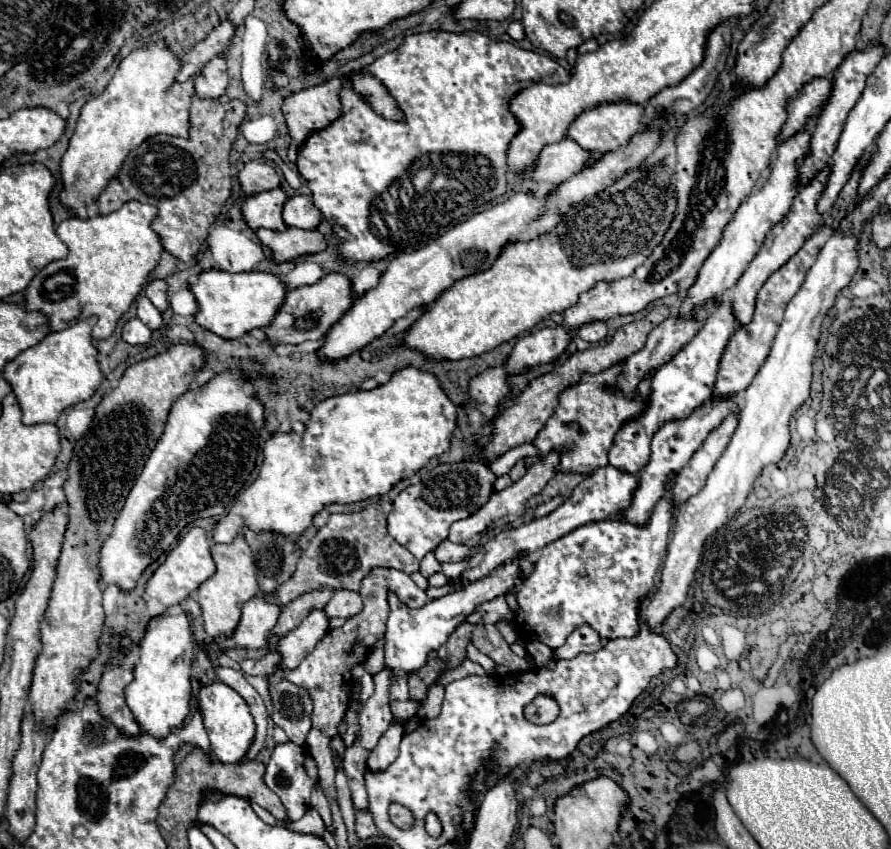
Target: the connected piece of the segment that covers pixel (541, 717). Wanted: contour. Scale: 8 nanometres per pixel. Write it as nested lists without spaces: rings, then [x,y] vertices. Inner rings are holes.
[[[541,697],[541,699],[535,699],[527,709],[525,709],[525,715],[531,723],[537,723],[537,725],[543,725],[543,723],[551,723],[559,713],[559,707],[553,699],[549,697]]]

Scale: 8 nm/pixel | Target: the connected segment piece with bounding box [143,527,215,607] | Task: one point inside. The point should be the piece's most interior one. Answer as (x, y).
(189, 563)

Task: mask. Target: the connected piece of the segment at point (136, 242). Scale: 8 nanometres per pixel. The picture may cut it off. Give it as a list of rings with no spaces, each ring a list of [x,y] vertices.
[[[131,201],[111,215],[97,215],[87,221],[71,217],[59,223],[57,235],[69,247],[69,255],[49,263],[33,277],[25,291],[25,309],[43,313],[51,333],[63,331],[75,321],[95,315],[99,321],[93,339],[109,339],[119,317],[147,283],[147,275],[153,271],[163,251],[159,237],[151,229],[155,215],[155,207]]]

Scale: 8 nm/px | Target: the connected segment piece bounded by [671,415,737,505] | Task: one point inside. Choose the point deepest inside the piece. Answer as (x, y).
(690, 480)

